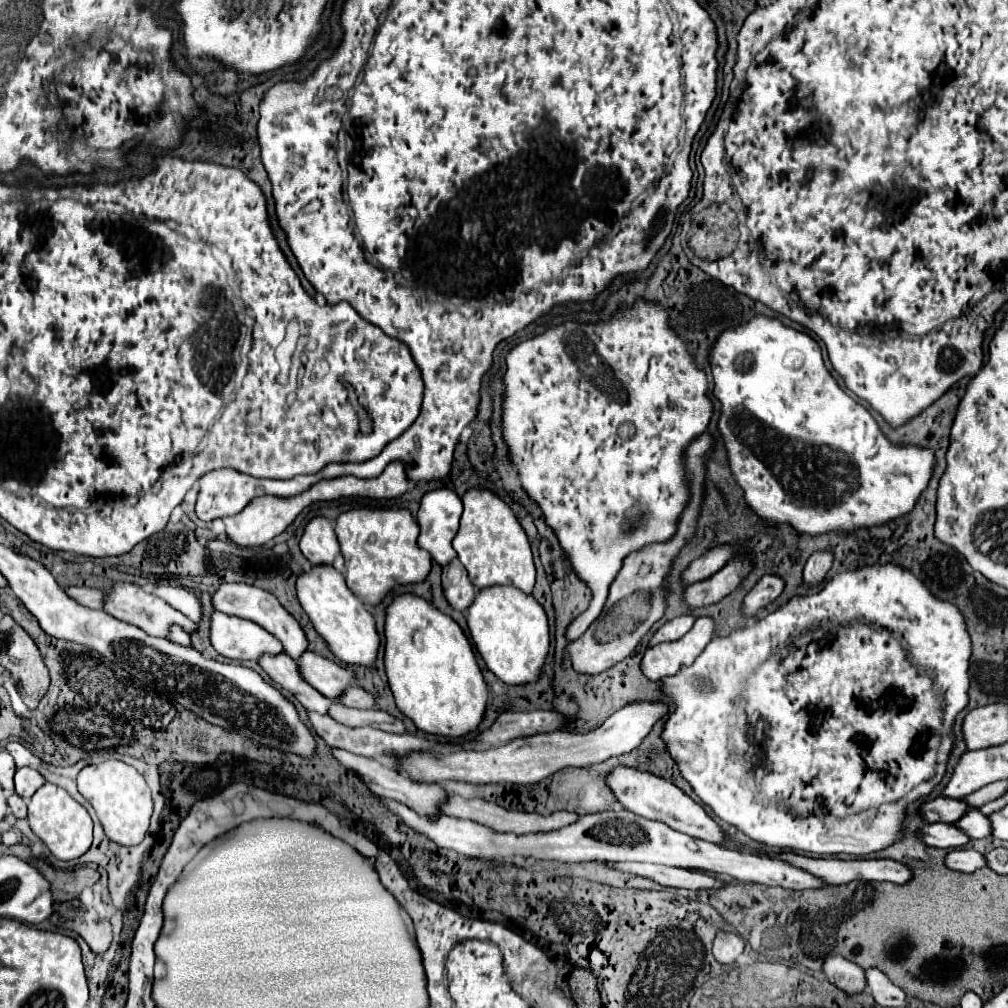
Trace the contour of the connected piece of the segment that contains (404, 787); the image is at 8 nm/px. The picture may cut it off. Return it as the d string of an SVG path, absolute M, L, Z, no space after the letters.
M332 747L332 755L334 755L334 759L336 759L340 765L344 765L344 767L346 767L348 771L352 771L354 775L358 775L358 777L362 779L362 783L366 783L368 789L370 789L372 793L376 793L378 797L396 799L396 801L400 801L400 803L412 807L416 813L422 813L422 815L424 815L424 813L428 813L428 815L440 813L440 801L446 799L446 797L444 797L446 791L444 791L438 783L430 783L430 785L426 785L426 783L414 783L414 781L408 779L406 775L400 775L398 771L394 771L394 769L382 765L380 761L376 761L376 759L372 759L372 757L360 757L360 755L348 753L348 751L344 751L344 749Z

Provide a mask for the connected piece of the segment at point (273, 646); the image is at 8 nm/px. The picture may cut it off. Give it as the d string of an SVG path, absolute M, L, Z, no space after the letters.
M218 611L210 617L210 643L228 659L258 661L262 653L282 653L280 641L260 625Z

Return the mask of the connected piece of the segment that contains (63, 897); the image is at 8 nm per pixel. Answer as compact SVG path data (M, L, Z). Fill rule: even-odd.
M80 867L80 869L74 869L74 871L56 869L56 881L50 879L52 895L58 903L72 901L80 895L80 891L94 885L98 879L100 879L100 873L96 869L90 869L90 867ZM84 875L86 875L86 879L82 881Z

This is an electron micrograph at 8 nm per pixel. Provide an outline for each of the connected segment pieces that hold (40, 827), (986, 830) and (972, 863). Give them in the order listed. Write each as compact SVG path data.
M46 783L38 793L32 795L28 803L28 823L58 859L76 859L84 855L92 845L92 819L88 811L78 801L74 801L64 789L52 783Z
M970 811L956 825L960 825L960 829L964 829L964 833L970 835L970 839L982 839L992 835L992 825L988 825L988 817L980 811Z
M954 849L946 855L946 865L954 871L974 873L974 871L986 867L986 861L984 861L984 855L974 849Z

